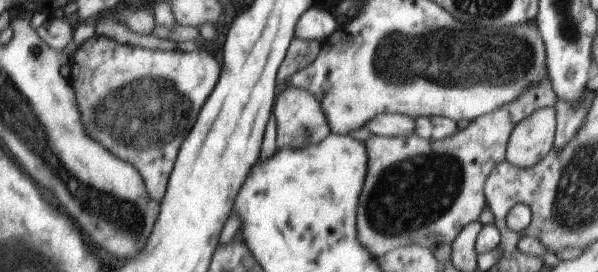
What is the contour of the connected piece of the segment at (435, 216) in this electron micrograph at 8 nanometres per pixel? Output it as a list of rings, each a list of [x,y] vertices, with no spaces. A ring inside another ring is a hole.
[[[546,76],[538,86],[532,86],[518,96],[514,103],[474,119],[450,138],[431,141],[416,133],[399,137],[370,136],[365,142],[370,144],[370,180],[365,180],[366,196],[362,196],[362,216],[358,216],[358,236],[362,236],[362,244],[366,244],[374,256],[386,255],[409,244],[422,245],[431,250],[439,244],[452,245],[466,226],[482,220],[482,212],[490,208],[486,183],[498,162],[506,161],[508,141],[514,127],[537,109],[552,107],[557,100],[553,83]]]

